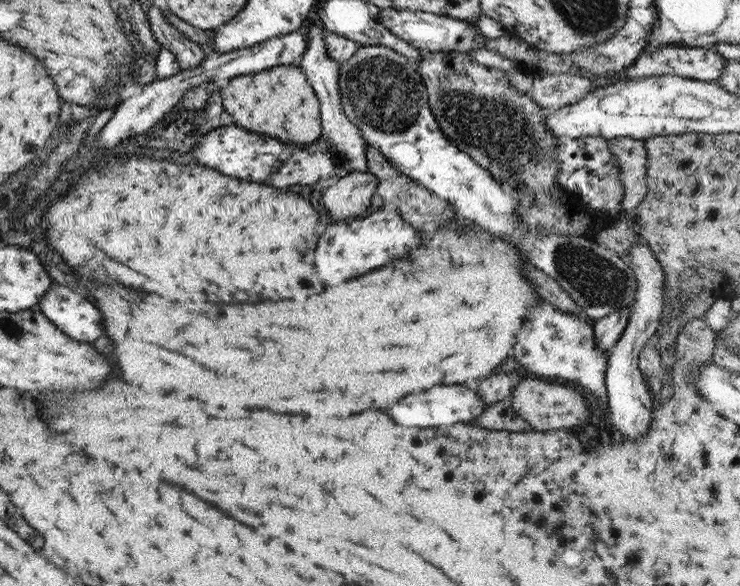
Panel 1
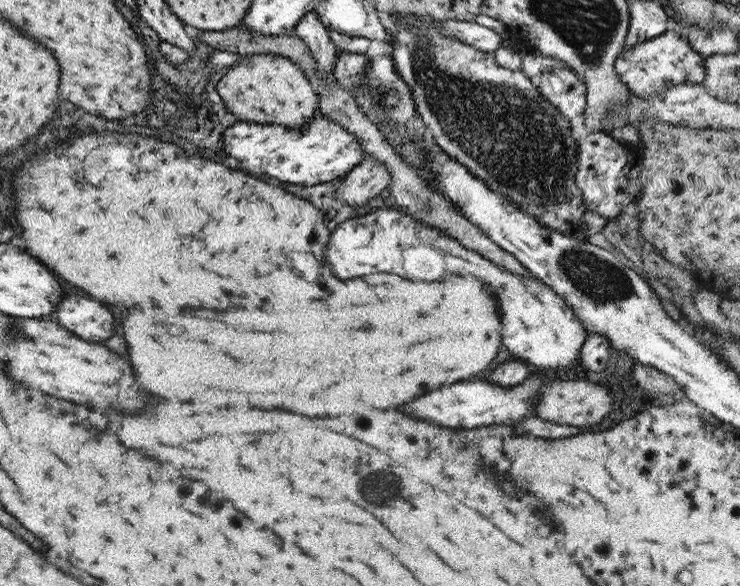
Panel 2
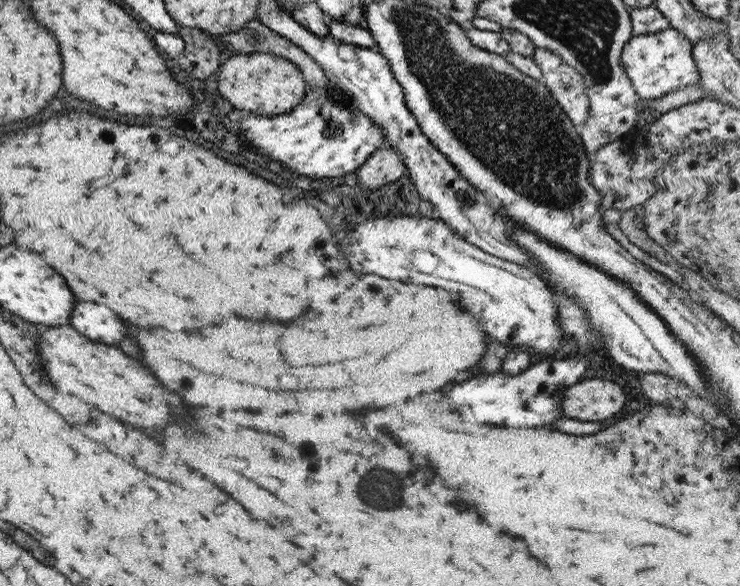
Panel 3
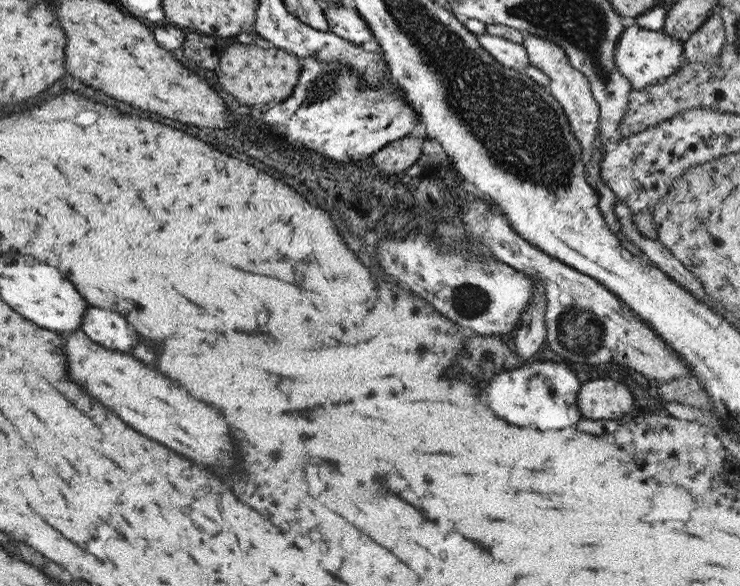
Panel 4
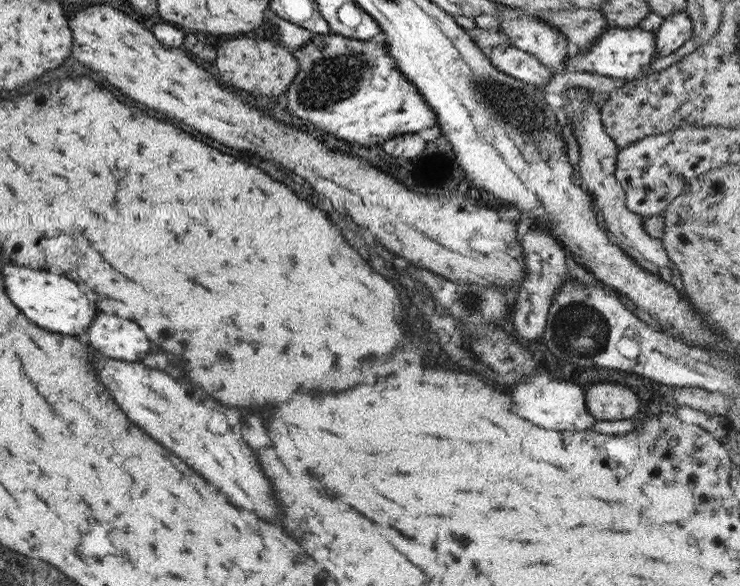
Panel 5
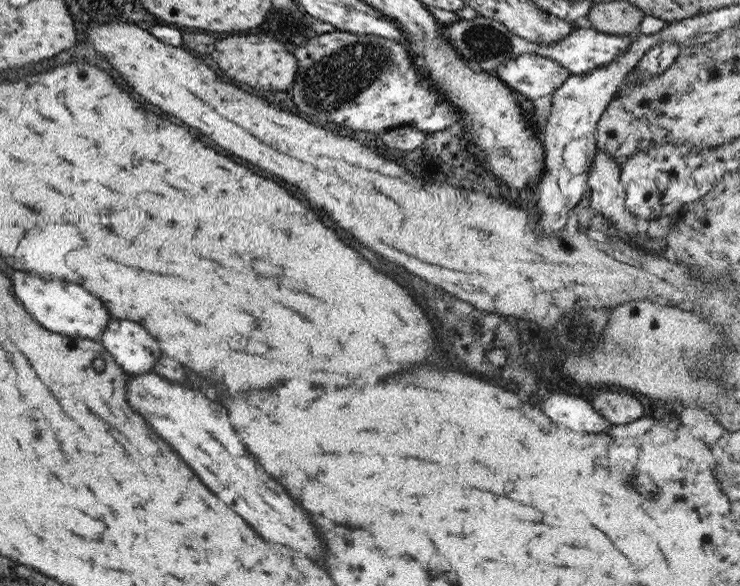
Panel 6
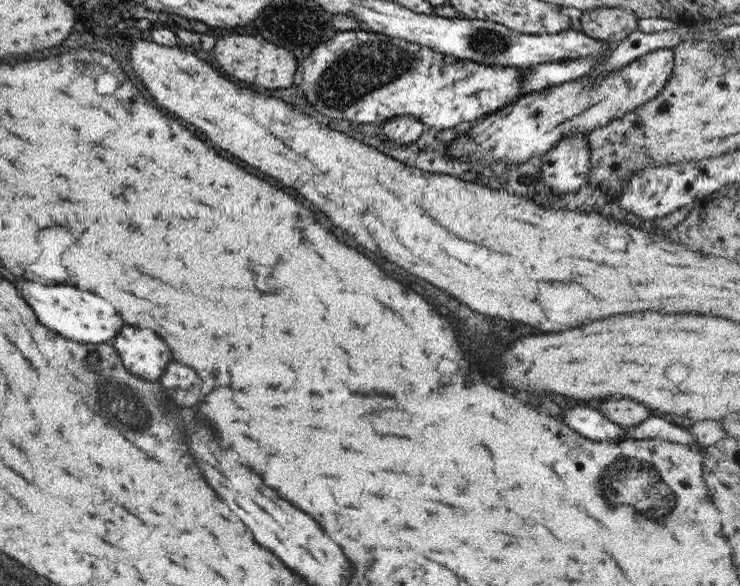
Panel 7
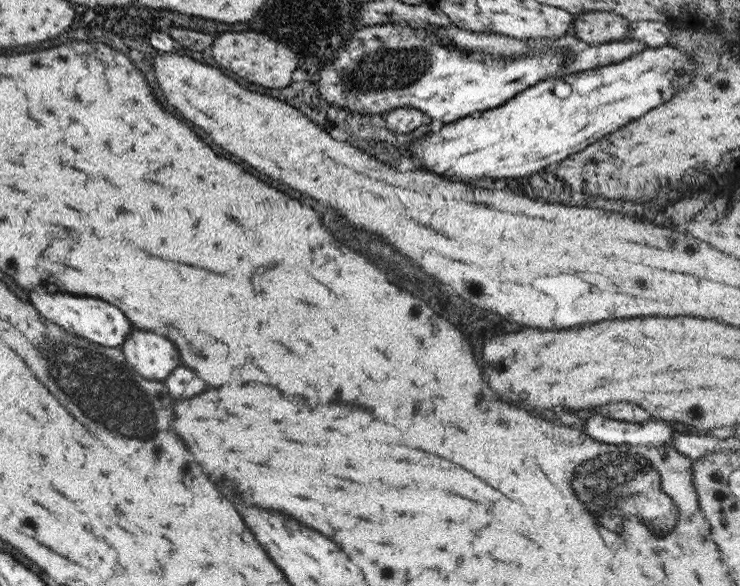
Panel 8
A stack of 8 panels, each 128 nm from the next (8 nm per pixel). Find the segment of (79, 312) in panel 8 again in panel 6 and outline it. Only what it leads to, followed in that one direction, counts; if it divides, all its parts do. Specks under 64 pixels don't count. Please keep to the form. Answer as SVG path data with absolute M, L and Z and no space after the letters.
M13 272L11 288L13 288L15 298L23 304L25 312L33 320L39 326L43 326L51 332L57 332L57 334L97 338L109 320L107 310L103 308L103 304L99 304L99 300L95 300L95 296L91 296L87 290L79 288L77 284L71 284L71 282L61 280L61 278L45 280L39 276L25 274L25 272Z

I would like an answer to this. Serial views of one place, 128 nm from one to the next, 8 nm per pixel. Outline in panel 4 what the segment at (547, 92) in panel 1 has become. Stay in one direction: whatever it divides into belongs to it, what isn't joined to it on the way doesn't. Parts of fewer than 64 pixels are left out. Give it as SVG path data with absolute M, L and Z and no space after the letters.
M524 33L524 40L521 44L524 44L526 58L529 63L549 78L547 89L550 95L561 105L571 133L581 145L581 161L587 166L589 159L591 159L591 153L595 149L593 143L597 143L595 131L597 131L597 115L600 113L597 102L591 96L588 80L584 74L581 74L569 64L561 48L558 48L553 42L545 40L545 38L539 38L539 36L533 36L533 34Z

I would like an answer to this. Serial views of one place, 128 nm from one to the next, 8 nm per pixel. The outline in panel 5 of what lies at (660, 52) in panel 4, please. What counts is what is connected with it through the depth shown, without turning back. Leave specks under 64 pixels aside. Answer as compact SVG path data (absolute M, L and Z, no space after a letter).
M638 26L627 28L608 27L593 42L592 46L587 51L584 51L583 55L579 55L577 52L571 60L568 61L568 58L566 58L565 65L572 64L583 71L633 81L647 75L649 73L649 64L655 59L656 44L654 33L640 29Z

